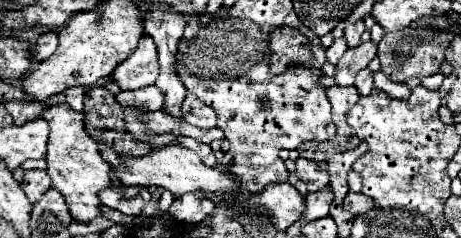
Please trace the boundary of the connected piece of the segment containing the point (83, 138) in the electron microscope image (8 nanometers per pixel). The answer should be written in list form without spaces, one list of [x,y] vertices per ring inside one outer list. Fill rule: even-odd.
[[[67,104],[49,106],[43,114],[43,120],[51,126],[49,150],[47,150],[47,174],[51,176],[53,188],[57,188],[77,222],[91,222],[97,216],[103,216],[103,204],[99,200],[99,192],[111,186],[111,166],[101,158],[95,138],[91,138],[85,130],[83,114],[75,112]]]

